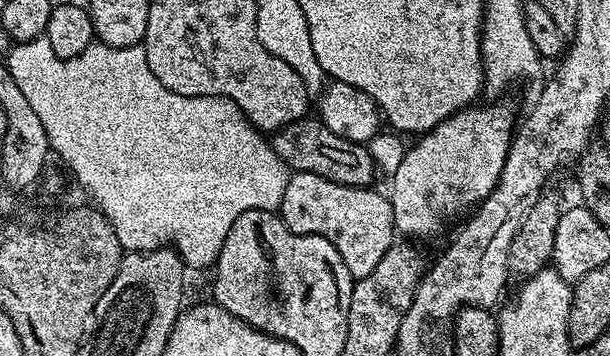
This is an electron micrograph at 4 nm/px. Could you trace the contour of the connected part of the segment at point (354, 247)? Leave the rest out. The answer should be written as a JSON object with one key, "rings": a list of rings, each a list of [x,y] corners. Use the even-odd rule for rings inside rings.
{"rings":[[[292,172],[277,213],[283,218],[285,227],[289,227],[289,231],[297,235],[321,235],[329,239],[329,243],[337,247],[337,255],[345,259],[345,267],[349,267],[351,276],[356,279],[369,275],[369,271],[373,271],[373,267],[381,263],[385,251],[389,251],[389,247],[397,241],[393,207],[384,194],[382,197],[375,187],[338,185],[337,182],[325,179],[316,173]]]}

